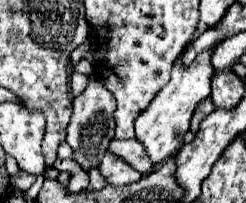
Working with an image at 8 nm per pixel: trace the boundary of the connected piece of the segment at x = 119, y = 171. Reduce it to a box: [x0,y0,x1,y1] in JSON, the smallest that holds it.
[98,152,142,186]

